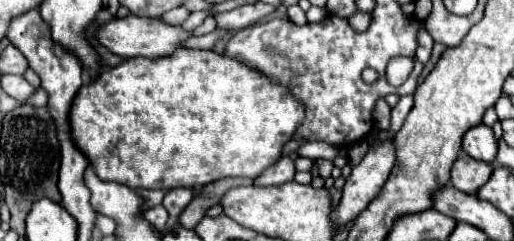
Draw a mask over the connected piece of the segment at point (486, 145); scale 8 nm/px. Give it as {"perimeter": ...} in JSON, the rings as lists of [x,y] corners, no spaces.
{"perimeter":[[[475,125],[463,135],[461,143],[463,153],[467,153],[473,159],[481,159],[487,163],[495,161],[497,155],[497,139],[493,137],[493,129],[487,125]]]}

